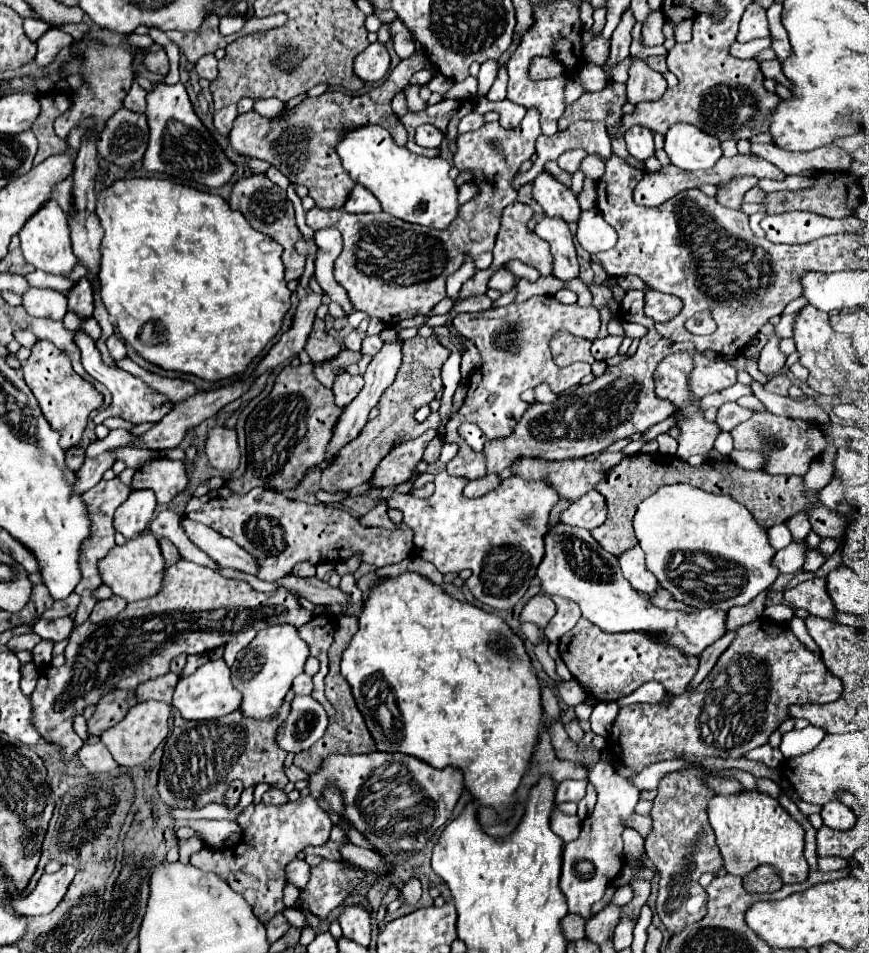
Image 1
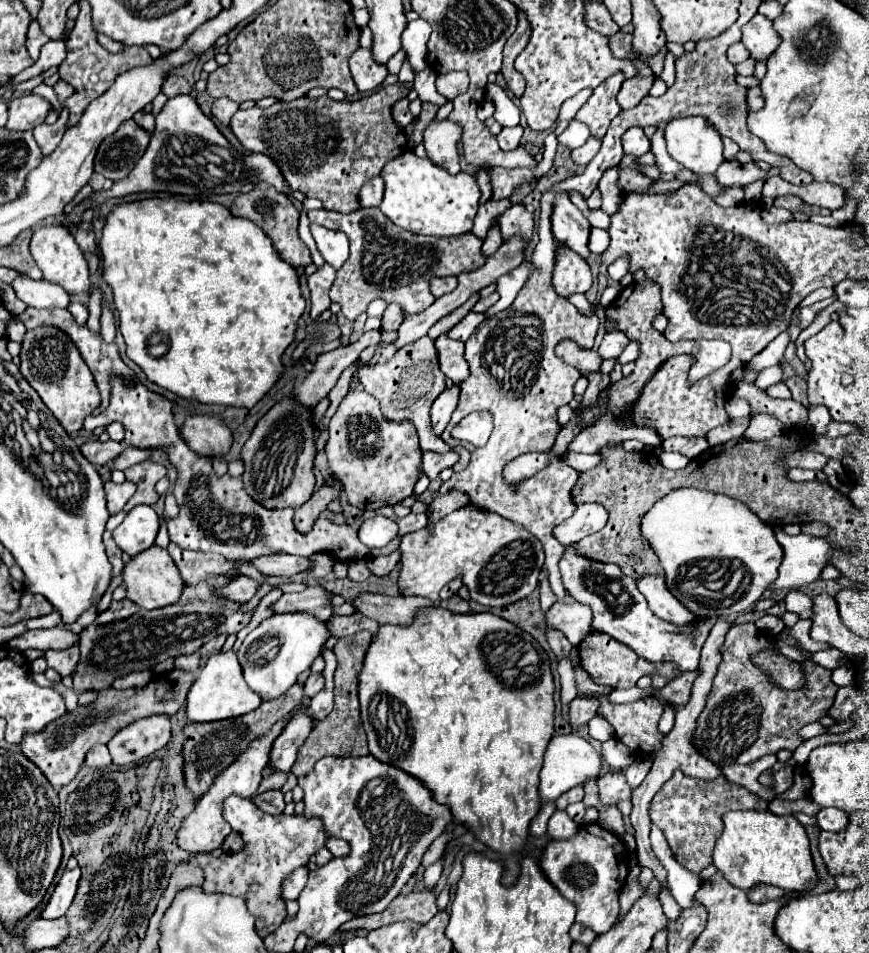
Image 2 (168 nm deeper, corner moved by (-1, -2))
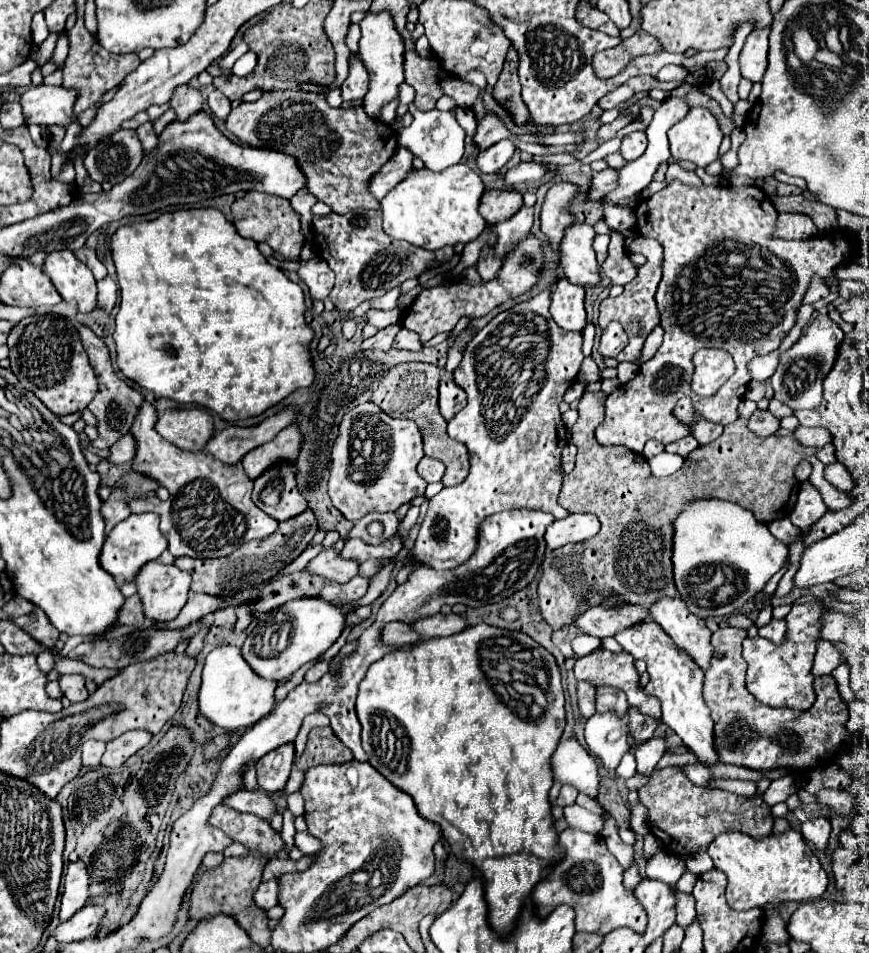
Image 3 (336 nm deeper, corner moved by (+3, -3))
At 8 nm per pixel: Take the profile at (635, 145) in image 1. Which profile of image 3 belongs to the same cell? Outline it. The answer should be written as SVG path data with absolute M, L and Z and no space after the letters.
M631 132L631 134L627 134L623 138L619 152L621 152L621 156L625 160L637 160L639 156L643 156L645 148L647 148L647 136L645 136L645 132Z

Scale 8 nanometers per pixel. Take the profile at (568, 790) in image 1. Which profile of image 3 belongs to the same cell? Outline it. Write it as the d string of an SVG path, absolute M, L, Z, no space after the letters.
M563 786L561 794L557 798L557 806L569 806L569 804L573 804L577 794L579 794L579 790L575 786Z

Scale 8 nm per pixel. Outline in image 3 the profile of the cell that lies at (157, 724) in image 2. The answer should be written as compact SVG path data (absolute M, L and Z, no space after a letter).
M133 730L125 732L119 738L107 742L107 750L101 758L101 764L107 768L119 768L129 756L133 756L137 750L147 746L151 742L151 734L145 730Z

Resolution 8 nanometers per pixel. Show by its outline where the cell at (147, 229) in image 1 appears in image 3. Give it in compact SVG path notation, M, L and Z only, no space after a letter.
M201 208L201 210L165 212L157 220L119 228L111 240L111 246L113 246L113 262L117 266L117 282L121 292L121 308L117 312L117 328L113 338L117 342L117 366L125 378L155 392L157 396L165 396L181 404L199 404L203 408L209 408L227 422L259 416L267 408L277 406L297 388L309 388L313 384L315 368L309 344L315 332L305 322L305 296L301 286L291 282L277 266L271 266L265 260L265 256L261 256L261 252L257 250L257 242L241 238L235 226L219 210Z

